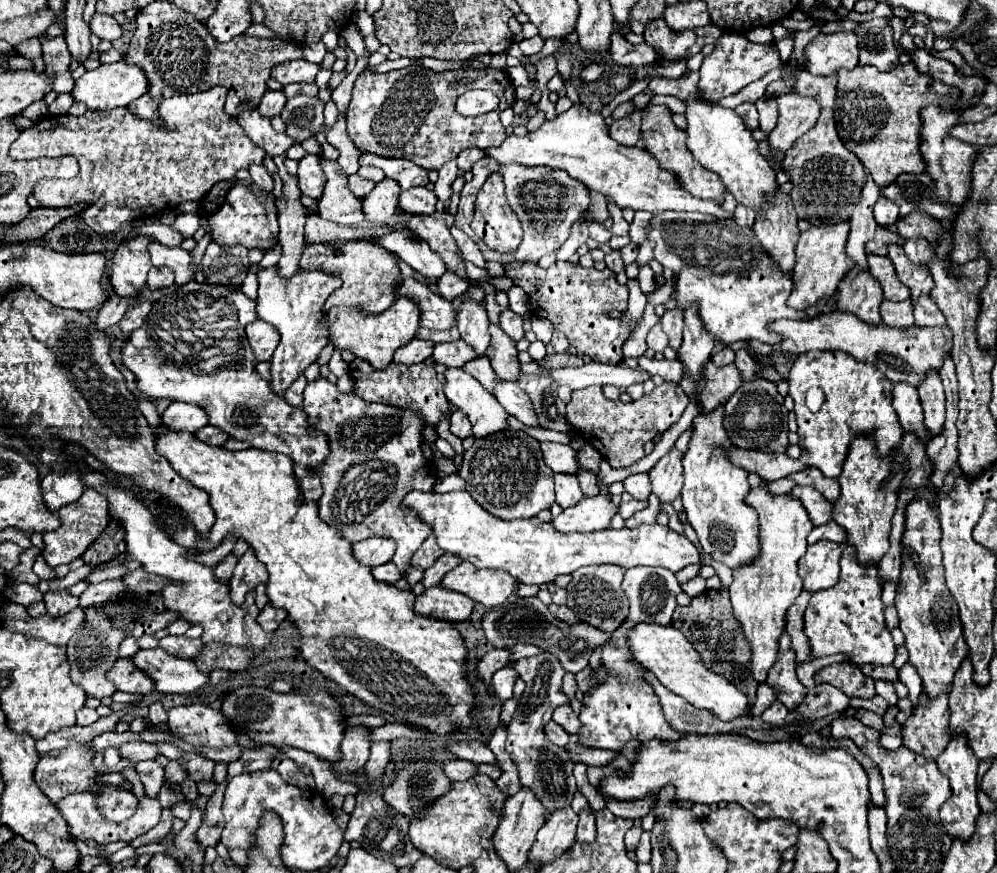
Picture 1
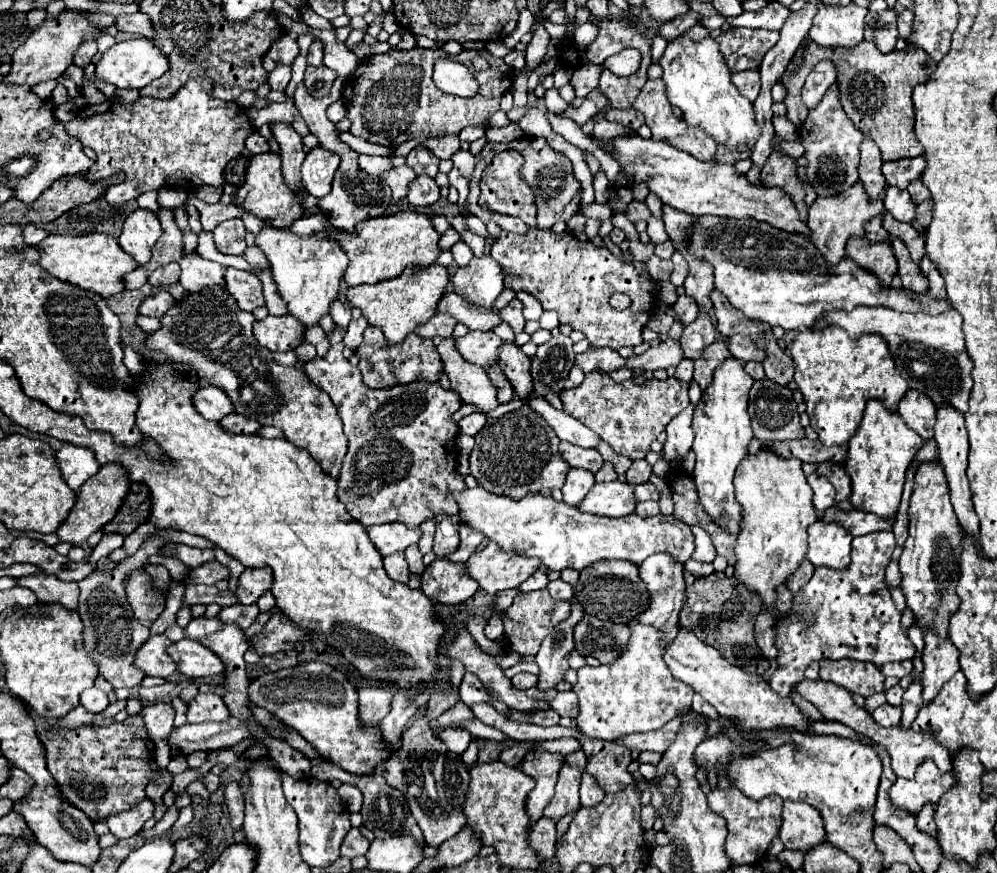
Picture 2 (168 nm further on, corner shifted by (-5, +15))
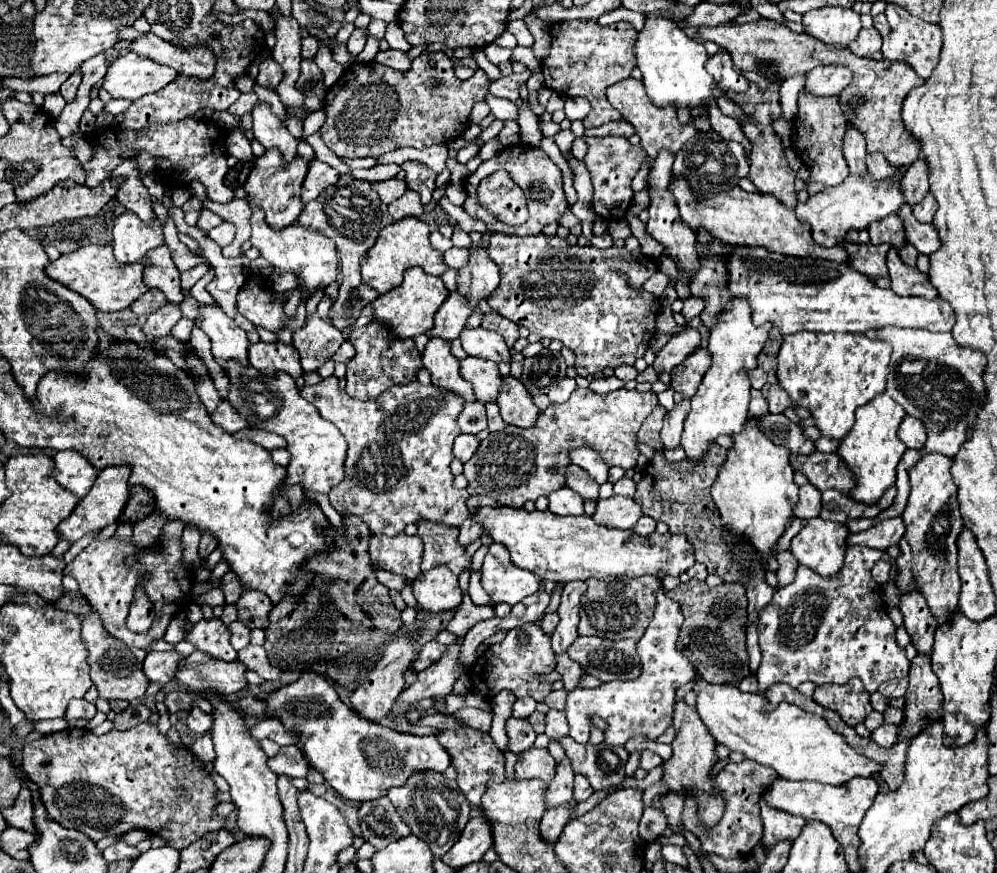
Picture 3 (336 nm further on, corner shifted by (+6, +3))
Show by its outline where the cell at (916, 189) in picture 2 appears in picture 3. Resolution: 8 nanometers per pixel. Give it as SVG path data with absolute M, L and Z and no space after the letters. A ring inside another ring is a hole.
M919 157L907 171L905 171L905 175L903 175L903 181L901 181L901 185L903 185L903 195L905 195L905 201L909 203L909 205L917 205L927 193L929 193L929 167L925 165L925 157Z

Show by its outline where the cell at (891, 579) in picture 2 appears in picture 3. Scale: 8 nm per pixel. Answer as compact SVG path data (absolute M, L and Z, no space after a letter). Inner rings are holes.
M879 559L873 567L873 579L879 583L879 585L885 585L889 581L889 569L891 569L891 563L885 561L885 559Z

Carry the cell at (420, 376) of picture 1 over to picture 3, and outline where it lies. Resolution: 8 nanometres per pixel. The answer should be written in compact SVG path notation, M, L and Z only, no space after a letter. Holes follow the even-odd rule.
M371 321L369 325L355 329L351 333L349 341L357 349L357 355L347 365L347 375L345 375L347 393L359 401L377 399L393 383L395 385L411 383L415 379L417 371L423 367L421 353L415 349L413 339L397 341L397 337L389 337L389 333L385 333L385 329L381 329L381 325L377 325L377 321Z

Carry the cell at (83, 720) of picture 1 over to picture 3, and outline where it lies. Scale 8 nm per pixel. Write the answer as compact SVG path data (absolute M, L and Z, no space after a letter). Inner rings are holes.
M73 699L67 705L65 719L67 721L71 721L71 719L91 719L95 713L97 713L97 709L95 709L93 703L89 703L85 699Z

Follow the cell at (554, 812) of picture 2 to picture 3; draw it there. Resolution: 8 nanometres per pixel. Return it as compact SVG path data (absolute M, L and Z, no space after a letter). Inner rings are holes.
M563 759L561 763L557 763L557 773L549 783L549 791L545 793L547 807L557 807L573 799L573 777L575 773L569 765L569 759Z

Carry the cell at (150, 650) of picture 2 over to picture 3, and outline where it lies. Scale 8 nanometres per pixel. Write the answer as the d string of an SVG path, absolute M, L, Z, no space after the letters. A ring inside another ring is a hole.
M151 651L145 657L143 671L149 677L149 681L159 681L165 685L175 679L175 673L181 661L183 661L183 655L177 651L167 651L167 653Z

